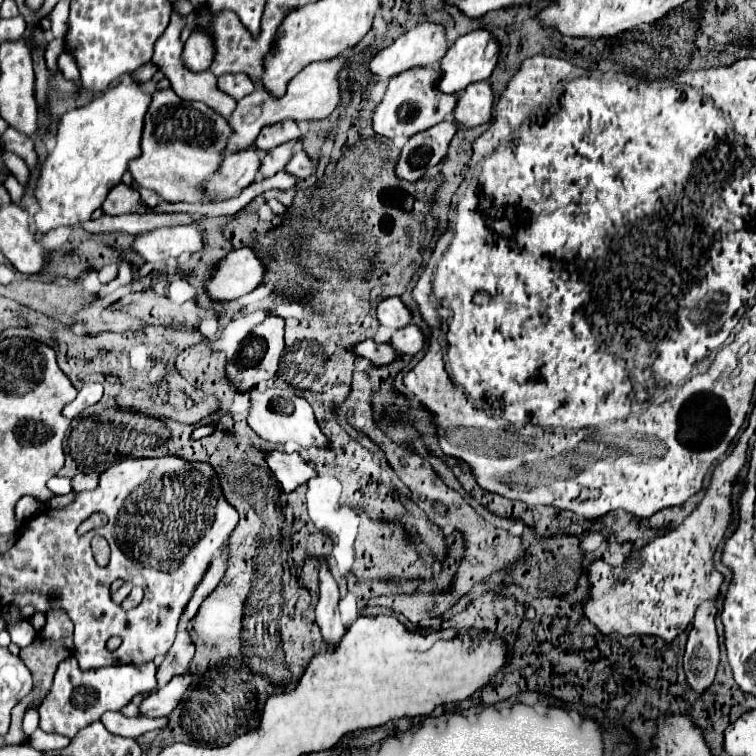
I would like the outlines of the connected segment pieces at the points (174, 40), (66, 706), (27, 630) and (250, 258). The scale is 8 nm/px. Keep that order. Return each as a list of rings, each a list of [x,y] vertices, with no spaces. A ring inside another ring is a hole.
[[[173,14],[171,16],[171,22],[167,26],[167,30],[163,32],[163,36],[157,40],[155,44],[155,54],[153,54],[153,64],[165,74],[165,78],[171,82],[171,88],[177,96],[181,96],[183,100],[193,100],[193,102],[203,102],[207,104],[209,108],[213,108],[219,116],[229,116],[235,108],[235,100],[231,96],[225,96],[223,92],[217,90],[217,78],[209,72],[209,74],[203,74],[203,72],[191,72],[185,68],[183,60],[181,60],[181,52],[183,52],[183,42],[179,40],[179,34],[181,34],[181,28],[185,24],[191,24],[193,26],[195,22],[195,14],[191,14],[189,18],[181,18],[179,14]]]
[[[74,656],[68,657],[58,665],[51,692],[39,706],[39,728],[43,732],[55,732],[55,734],[73,738],[81,728],[99,720],[103,712],[121,710],[125,704],[131,702],[135,694],[155,692],[157,690],[155,668],[157,668],[155,662],[149,662],[149,664],[137,664],[137,666],[121,664],[121,666],[83,672],[77,664],[77,659]],[[71,678],[73,678],[73,684],[67,684]]]
[[[28,620],[24,625],[7,626],[11,641],[18,645],[20,649],[25,648],[31,644],[37,634],[37,631],[33,628]]]
[[[251,248],[233,250],[217,262],[215,272],[203,284],[205,294],[217,302],[245,296],[261,284],[265,270],[265,264],[255,256]]]

